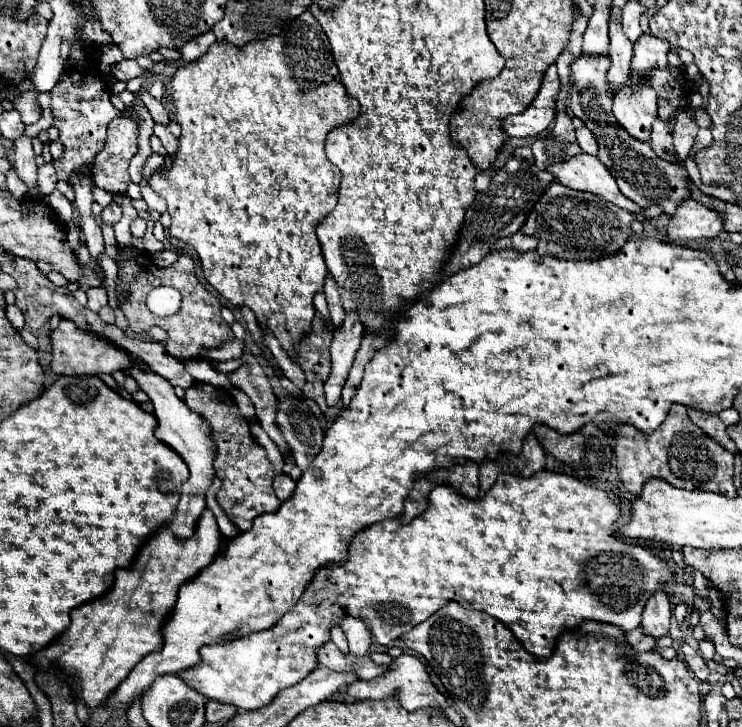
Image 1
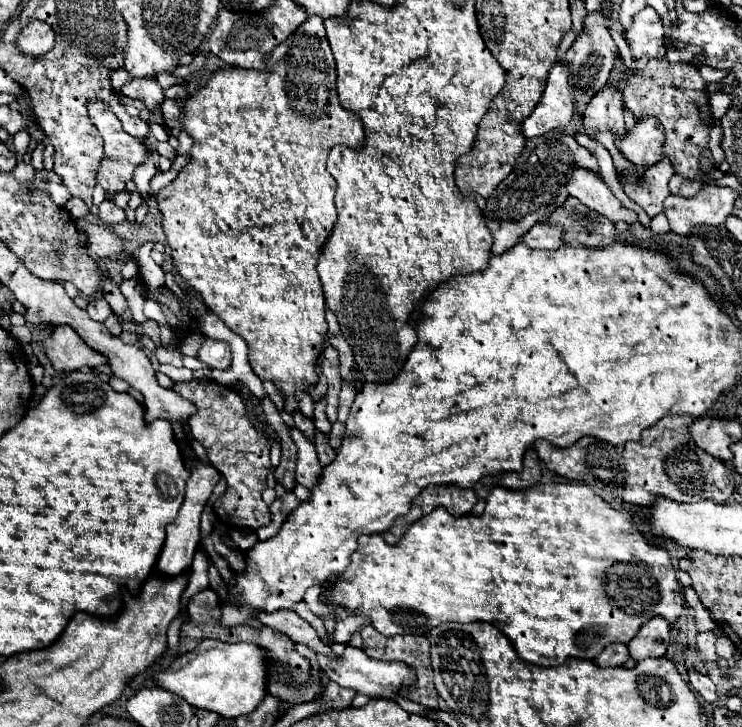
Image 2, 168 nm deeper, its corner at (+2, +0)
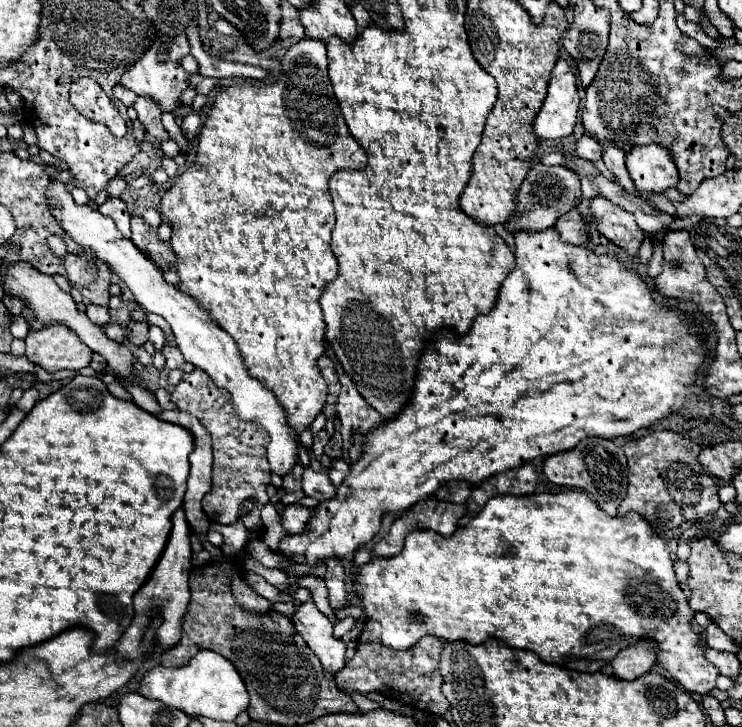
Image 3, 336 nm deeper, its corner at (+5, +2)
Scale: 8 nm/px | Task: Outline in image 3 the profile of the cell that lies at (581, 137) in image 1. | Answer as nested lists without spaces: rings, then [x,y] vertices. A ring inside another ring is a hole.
[[[582,136],[580,140],[578,140],[578,144],[576,144],[576,154],[580,156],[580,158],[586,158],[586,160],[590,160],[590,162],[596,162],[596,160],[600,160],[602,158],[602,146],[592,138],[592,136]]]

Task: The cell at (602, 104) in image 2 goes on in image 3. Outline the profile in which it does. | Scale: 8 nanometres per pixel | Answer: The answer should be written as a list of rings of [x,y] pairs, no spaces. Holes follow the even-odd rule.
[[[598,140],[600,146],[604,148],[604,164],[606,168],[616,176],[616,182],[620,186],[624,186],[630,194],[634,194],[634,188],[632,188],[632,178],[628,176],[628,170],[624,166],[624,150],[614,142],[614,140]]]

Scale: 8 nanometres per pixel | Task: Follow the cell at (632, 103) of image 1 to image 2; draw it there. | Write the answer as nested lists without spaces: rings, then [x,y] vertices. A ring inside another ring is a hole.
[[[643,118],[643,122],[635,124],[631,134],[619,138],[617,148],[631,164],[651,168],[663,158],[663,142],[665,130],[657,118]]]

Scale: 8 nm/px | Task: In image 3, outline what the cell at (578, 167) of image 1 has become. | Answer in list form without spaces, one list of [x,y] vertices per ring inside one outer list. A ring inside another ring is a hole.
[[[596,196],[590,200],[590,216],[602,236],[610,238],[630,254],[638,254],[644,232],[638,228],[632,214],[624,212],[620,206],[608,202],[606,198]]]

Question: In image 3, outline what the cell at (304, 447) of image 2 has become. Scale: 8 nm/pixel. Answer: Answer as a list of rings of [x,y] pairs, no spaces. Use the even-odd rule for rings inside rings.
[[[310,466],[304,468],[304,474],[302,474],[302,488],[304,488],[304,492],[306,492],[308,496],[316,498],[318,502],[328,500],[328,498],[332,498],[332,496],[336,494],[336,488],[334,488],[334,484],[330,482],[328,474],[316,472],[316,470],[312,470]]]

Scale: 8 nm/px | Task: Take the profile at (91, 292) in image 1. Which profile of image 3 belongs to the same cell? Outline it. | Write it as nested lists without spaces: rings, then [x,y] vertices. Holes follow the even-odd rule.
[[[88,304],[88,308],[86,308],[86,316],[88,316],[94,324],[98,324],[98,326],[106,326],[108,320],[110,320],[110,312],[108,312],[108,308],[104,308],[104,306],[96,306],[96,304]]]

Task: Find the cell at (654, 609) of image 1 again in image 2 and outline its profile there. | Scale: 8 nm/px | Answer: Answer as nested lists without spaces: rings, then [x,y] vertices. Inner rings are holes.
[[[651,618],[627,644],[629,656],[639,662],[643,658],[661,658],[671,642],[671,628],[665,618]]]

